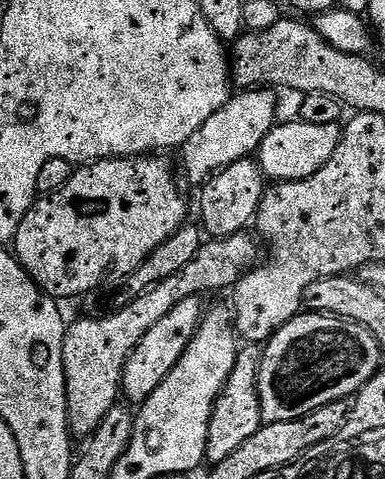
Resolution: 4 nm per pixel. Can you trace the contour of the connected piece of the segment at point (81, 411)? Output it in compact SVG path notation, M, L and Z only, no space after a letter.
M242 231L235 235L215 237L202 244L199 255L195 255L195 259L191 259L191 263L187 263L187 267L183 267L183 271L175 271L175 275L171 275L171 279L163 279L152 289L144 290L140 295L137 295L141 297L135 298L130 305L123 306L118 313L109 313L106 317L85 317L82 321L75 322L74 325L72 322L66 328L63 339L67 415L72 436L77 439L88 438L99 427L99 423L103 423L103 419L107 419L107 411L111 411L119 404L119 398L122 396L121 376L125 370L127 359L139 343L139 339L143 339L143 335L147 335L147 331L151 331L151 327L155 327L155 323L159 323L159 319L163 319L163 315L175 311L175 307L179 307L179 303L183 303L183 299L200 298L201 293L217 293L220 289L232 290L238 281L242 281L247 274L258 268L262 261L262 242L252 232Z

